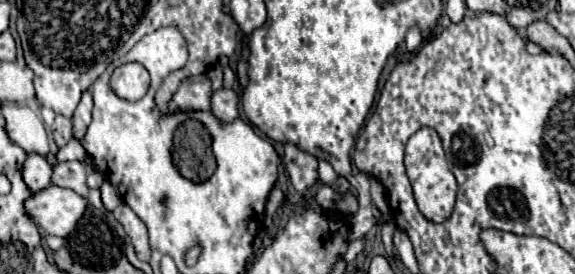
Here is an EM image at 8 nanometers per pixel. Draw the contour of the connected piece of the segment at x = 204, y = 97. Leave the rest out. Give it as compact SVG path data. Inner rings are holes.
M196 75L196 77L188 77L182 81L180 89L176 91L176 95L170 101L170 111L190 111L190 109L210 109L210 101L212 101L212 81L208 79L208 75Z

